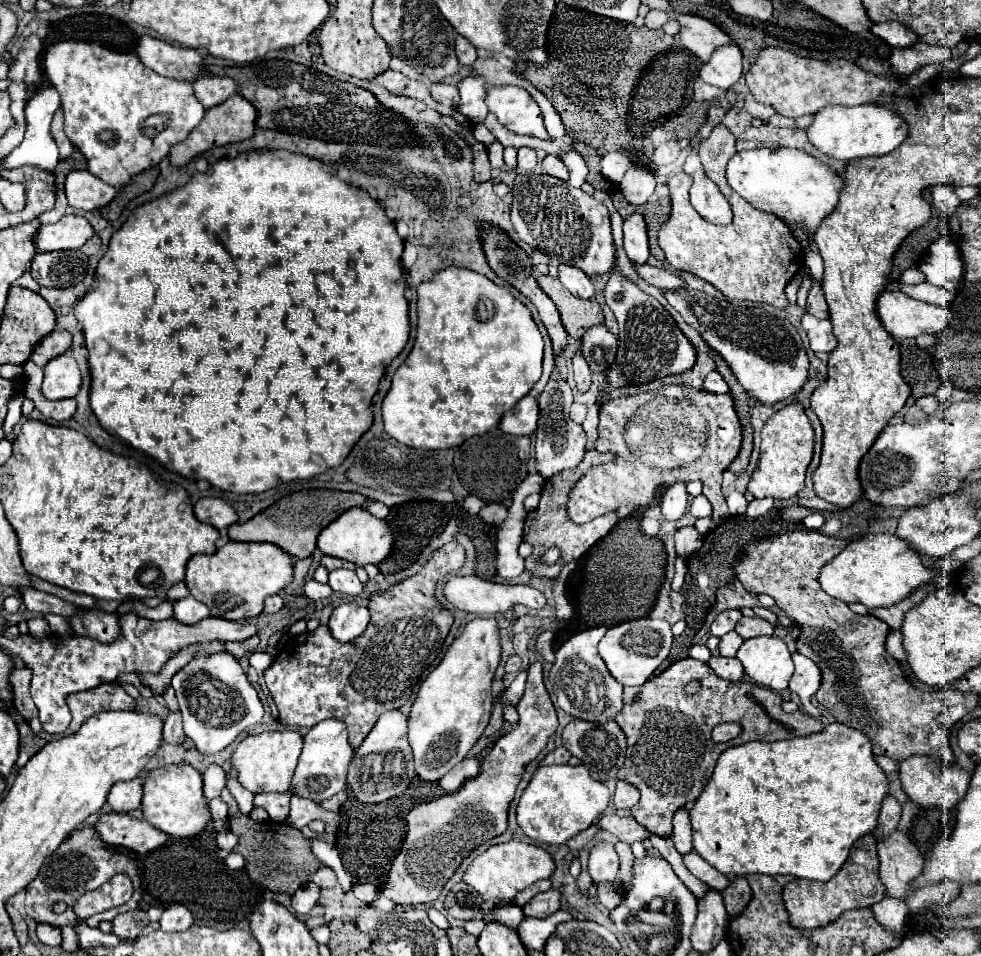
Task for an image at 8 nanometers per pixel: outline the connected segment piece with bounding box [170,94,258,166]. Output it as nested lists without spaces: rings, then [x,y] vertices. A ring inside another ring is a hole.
[[[240,94],[230,96],[226,102],[210,108],[206,112],[202,124],[196,126],[184,142],[172,146],[170,164],[172,166],[186,166],[194,156],[202,154],[206,150],[212,150],[216,146],[226,146],[226,144],[232,144],[232,142],[248,140],[254,134],[254,130],[256,130],[256,116],[258,116],[256,108],[248,100],[244,100],[244,96],[240,96]]]

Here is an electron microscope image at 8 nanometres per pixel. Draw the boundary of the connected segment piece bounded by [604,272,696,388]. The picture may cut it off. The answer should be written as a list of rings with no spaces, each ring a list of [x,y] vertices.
[[[612,272],[604,296],[606,304],[620,324],[618,354],[614,364],[606,370],[606,382],[612,388],[646,384],[664,376],[688,372],[688,368],[692,368],[692,364],[696,362],[696,348],[692,348],[692,342],[680,332],[676,320],[656,298],[644,294],[620,272]]]

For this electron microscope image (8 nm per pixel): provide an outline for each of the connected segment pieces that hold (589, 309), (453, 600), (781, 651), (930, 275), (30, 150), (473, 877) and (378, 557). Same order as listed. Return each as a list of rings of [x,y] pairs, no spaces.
[[[550,274],[536,276],[536,282],[546,292],[546,296],[556,304],[568,336],[580,340],[588,328],[604,324],[604,314],[596,300],[576,298],[560,284],[558,278],[552,278]]]
[[[452,576],[444,584],[444,598],[458,610],[468,612],[468,614],[478,614],[478,616],[492,616],[496,612],[506,612],[516,604],[524,604],[530,608],[544,608],[546,598],[542,592],[530,586],[506,586],[506,584],[496,584],[496,582],[486,582],[478,576]]]
[[[758,636],[744,640],[736,656],[742,662],[746,676],[752,682],[772,688],[776,692],[788,688],[788,680],[794,672],[794,664],[782,638]]]
[[[944,236],[930,244],[928,256],[918,268],[926,274],[930,284],[942,286],[950,294],[957,294],[962,287],[963,267],[958,248]]]
[[[54,86],[40,90],[34,98],[30,98],[30,102],[26,104],[26,122],[28,122],[26,136],[22,144],[8,158],[4,158],[6,168],[34,164],[50,172],[56,170],[60,162],[60,152],[50,134],[50,122],[58,108],[60,108],[60,94],[56,94]]]
[[[510,840],[510,842],[504,842],[504,844],[490,846],[486,852],[476,856],[474,862],[468,866],[468,870],[464,874],[464,882],[470,884],[476,892],[480,892],[484,902],[496,904],[500,898],[512,900],[516,896],[516,892],[524,890],[526,886],[530,886],[538,880],[550,878],[554,870],[556,870],[554,858],[544,848]]]
[[[350,508],[342,516],[338,516],[328,528],[322,530],[318,536],[318,548],[326,556],[342,558],[348,562],[354,562],[356,566],[366,566],[366,564],[380,564],[384,562],[392,550],[394,550],[394,536],[388,524],[376,516],[372,516],[364,508]]]

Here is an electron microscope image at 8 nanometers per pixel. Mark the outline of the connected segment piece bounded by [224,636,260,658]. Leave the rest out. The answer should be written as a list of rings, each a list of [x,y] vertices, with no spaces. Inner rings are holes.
[[[252,636],[252,640],[244,640],[244,642],[226,642],[224,646],[226,646],[226,650],[228,650],[234,658],[242,658],[242,656],[254,652],[256,646],[258,646],[258,642],[260,642],[260,638],[258,638],[258,636]]]

